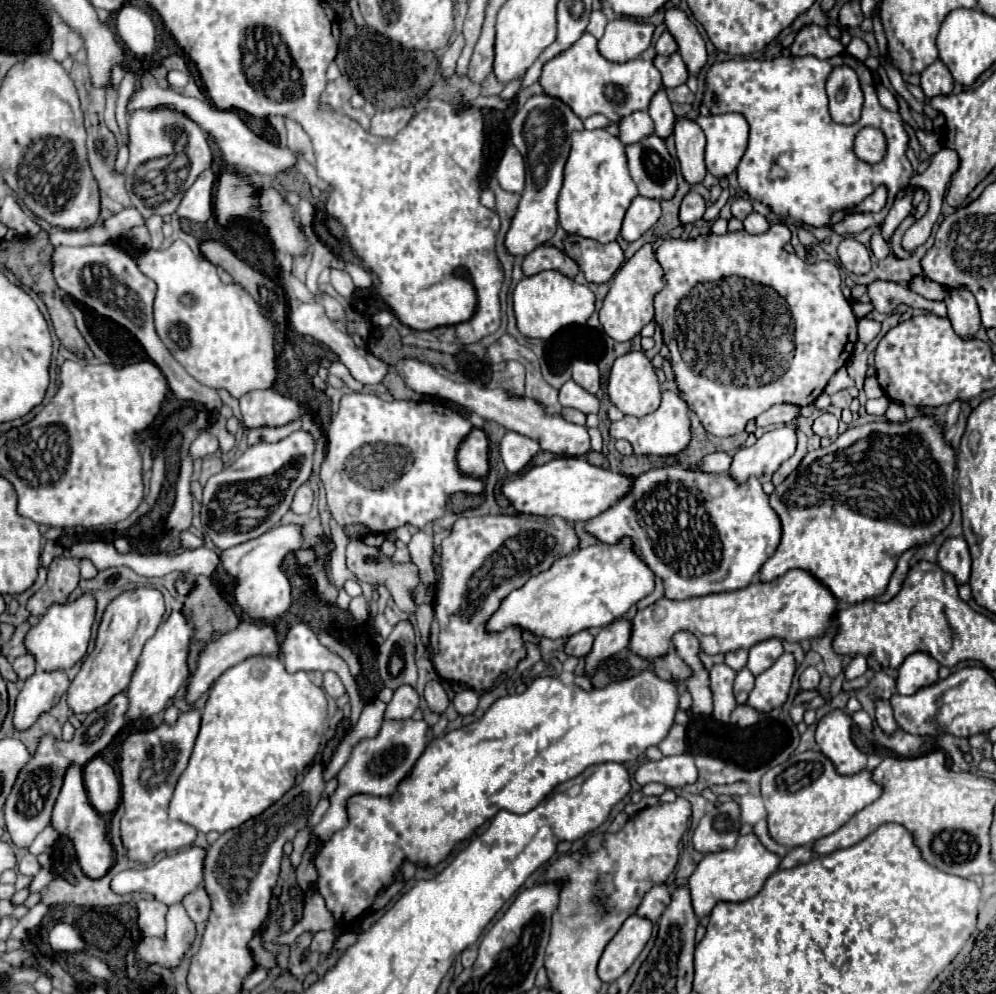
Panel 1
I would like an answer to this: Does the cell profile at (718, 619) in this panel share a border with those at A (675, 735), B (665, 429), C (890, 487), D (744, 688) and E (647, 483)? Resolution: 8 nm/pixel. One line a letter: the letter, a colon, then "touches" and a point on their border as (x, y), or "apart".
A: apart
B: apart
C: touches (810, 575)
D: apart
E: touches (709, 593)

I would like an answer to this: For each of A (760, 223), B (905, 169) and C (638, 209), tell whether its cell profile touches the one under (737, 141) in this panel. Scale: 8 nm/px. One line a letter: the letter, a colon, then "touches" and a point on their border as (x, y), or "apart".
A: apart
B: touches (748, 134)
C: apart

